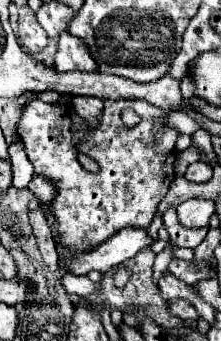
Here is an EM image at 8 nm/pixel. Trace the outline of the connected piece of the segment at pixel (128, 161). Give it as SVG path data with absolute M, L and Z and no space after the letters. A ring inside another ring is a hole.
M33 100L25 106L19 134L35 172L51 178L59 190L51 204L55 216L53 228L57 242L67 254L91 250L121 228L139 228L145 226L143 222L153 220L159 200L175 178L173 162L179 132L163 122L169 114L169 110L161 110L145 100L103 100L101 120L87 126L71 102L47 104ZM125 108L133 108L141 116L139 126L123 126L121 112ZM77 152L97 160L101 170L97 174L85 172L77 160Z

